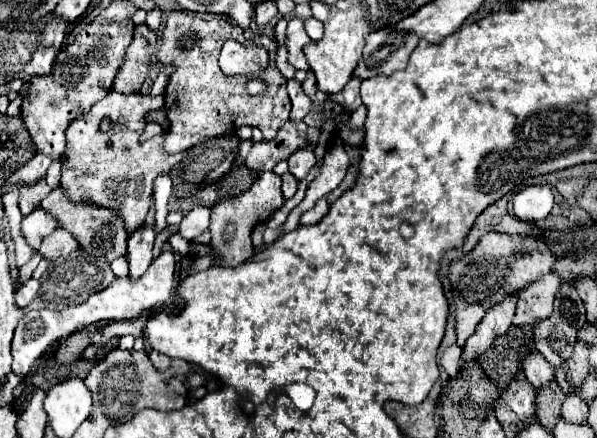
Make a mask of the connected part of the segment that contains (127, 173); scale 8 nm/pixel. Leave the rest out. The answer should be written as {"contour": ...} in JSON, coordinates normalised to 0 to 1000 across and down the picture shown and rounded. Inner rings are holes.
{"contour":[[[181,210],[181,219],[168,233],[161,233],[151,247],[149,256],[144,256],[141,265],[121,274],[121,283],[111,292],[111,347],[104,356],[104,425],[114,434],[114,447],[117,457],[124,461],[137,461],[137,457],[147,457],[147,461],[157,461],[164,470],[174,470],[174,475],[191,475],[198,479],[198,489],[208,498],[208,516],[218,530],[224,530],[231,516],[241,511],[241,498],[248,489],[248,475],[251,475],[251,452],[255,452],[255,416],[265,397],[275,397],[281,393],[291,374],[298,374],[315,347],[302,347],[302,352],[278,352],[271,342],[271,324],[275,324],[275,311],[265,311],[265,315],[255,315],[255,320],[245,320],[245,324],[235,324],[235,311],[241,301],[241,288],[248,283],[245,279],[245,260],[255,256],[255,251],[265,251],[275,242],[275,219],[265,215],[265,219],[251,219],[251,215],[221,215],[221,219],[208,219],[208,215],[198,215],[198,210]],[[168,274],[184,274],[184,297],[168,295]]]}

